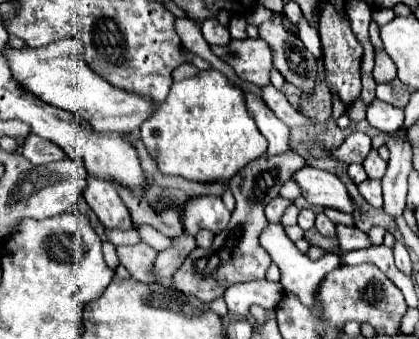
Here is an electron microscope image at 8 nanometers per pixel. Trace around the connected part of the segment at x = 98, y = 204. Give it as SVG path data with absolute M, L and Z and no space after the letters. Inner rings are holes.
M88 175L84 199L90 205L90 209L98 215L98 219L104 227L132 229L130 211L126 209L126 203L120 199L120 195L112 183L108 183L104 179L96 179L94 175Z

